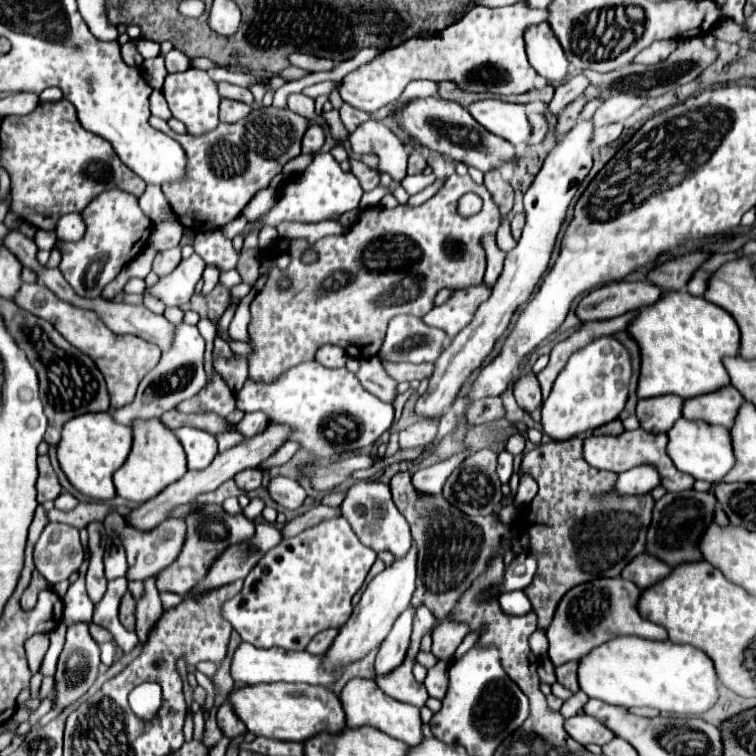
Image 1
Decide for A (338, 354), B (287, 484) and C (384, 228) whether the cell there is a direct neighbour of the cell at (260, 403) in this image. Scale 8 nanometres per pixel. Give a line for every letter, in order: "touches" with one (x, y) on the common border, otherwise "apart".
A: touches (328, 367)
B: apart
C: touches (281, 373)

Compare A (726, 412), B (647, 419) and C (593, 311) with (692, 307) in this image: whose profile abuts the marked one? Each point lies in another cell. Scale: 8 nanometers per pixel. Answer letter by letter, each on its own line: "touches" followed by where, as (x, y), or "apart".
A: touches (706, 393)
B: touches (663, 396)
C: touches (652, 304)

